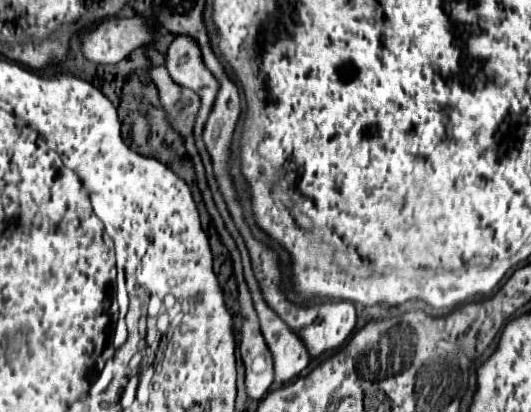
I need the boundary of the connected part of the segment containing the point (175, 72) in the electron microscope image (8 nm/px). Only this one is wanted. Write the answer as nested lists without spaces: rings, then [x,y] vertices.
[[[175,37],[165,55],[165,67],[169,69],[175,83],[199,93],[201,109],[197,115],[197,123],[205,123],[211,113],[211,105],[215,103],[219,81],[205,67],[199,43],[191,41],[189,37]]]

